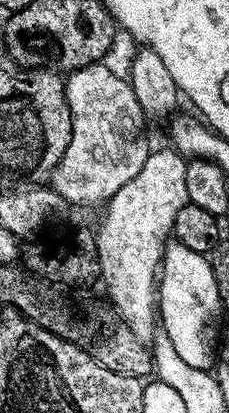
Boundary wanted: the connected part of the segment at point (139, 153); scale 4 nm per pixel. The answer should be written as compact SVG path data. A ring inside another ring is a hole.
M101 62L98 64L91 64L85 68L79 68L77 72L71 73L67 77L64 85L64 93L68 96L68 105L70 106L70 114L72 115L72 133L70 134L70 142L66 146L66 154L62 154L62 158L58 162L58 166L53 170L50 177L51 187L55 188L56 193L60 195L61 201L72 204L100 204L111 200L114 194L118 194L118 190L122 190L122 186L126 186L126 182L130 182L130 178L134 178L134 174L138 174L138 170L142 170L142 166L146 166L146 158L150 151L148 145L148 136L144 133L144 123L146 117L144 111L140 109L138 98L134 94L131 83L127 79L124 80L120 76L115 76L110 69L107 68L107 63Z

